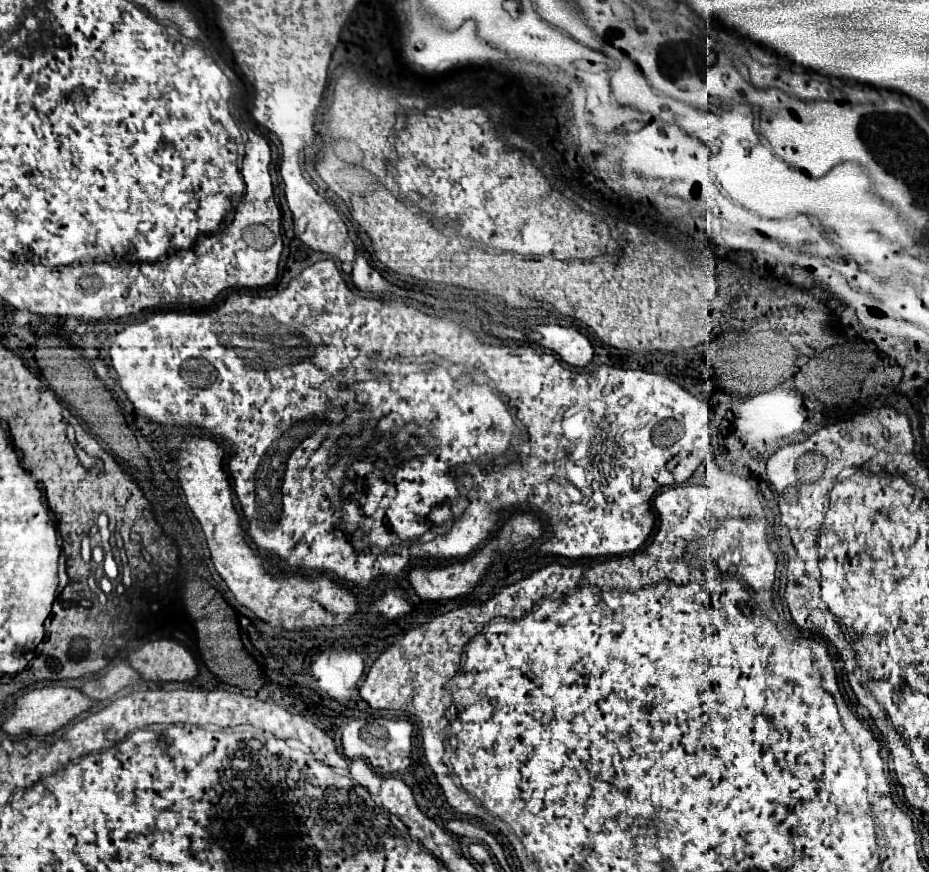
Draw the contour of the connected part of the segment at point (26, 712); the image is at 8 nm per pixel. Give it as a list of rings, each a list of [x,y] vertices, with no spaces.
[[[44,686],[44,688],[34,688],[28,694],[20,696],[16,700],[14,706],[14,714],[8,716],[2,722],[2,730],[10,736],[20,736],[20,734],[34,734],[34,736],[42,736],[42,734],[52,734],[58,728],[62,728],[64,724],[68,724],[74,716],[78,716],[80,712],[88,710],[94,704],[94,700],[86,698],[80,690],[76,688],[64,688],[64,686]]]

